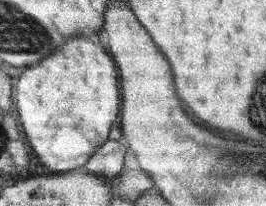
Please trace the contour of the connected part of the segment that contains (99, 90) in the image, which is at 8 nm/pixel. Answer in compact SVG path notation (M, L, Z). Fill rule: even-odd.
M77 35L61 45L57 54L45 58L37 68L27 68L18 81L18 120L42 164L55 172L67 172L87 166L98 149L111 141L111 130L121 114L120 66L107 48L94 38Z

